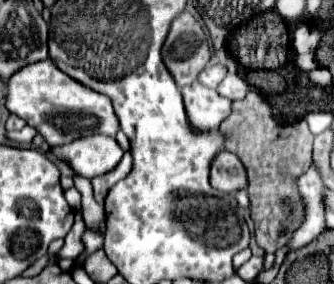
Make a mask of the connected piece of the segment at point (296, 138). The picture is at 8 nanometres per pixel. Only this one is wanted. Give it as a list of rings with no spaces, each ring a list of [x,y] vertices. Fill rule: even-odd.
[[[250,92],[246,100],[232,102],[232,114],[220,124],[226,132],[226,150],[234,152],[248,170],[248,196],[254,220],[256,242],[266,252],[276,252],[286,246],[290,234],[298,230],[304,220],[304,202],[300,192],[296,192],[294,180],[304,174],[312,164],[312,132],[306,120],[296,126],[274,126],[274,116],[270,114],[270,104],[258,94]],[[258,120],[258,124],[254,124]],[[276,132],[276,136],[274,136]],[[280,204],[280,206],[276,206]]]

